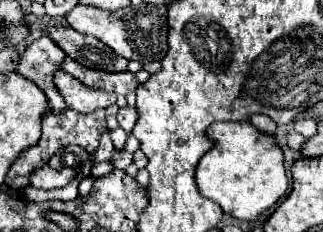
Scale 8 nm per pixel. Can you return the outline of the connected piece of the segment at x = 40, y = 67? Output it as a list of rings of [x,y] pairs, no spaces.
[[[42,36],[22,52],[16,68],[18,74],[30,78],[36,86],[40,86],[40,90],[48,96],[50,108],[54,112],[62,112],[64,108],[68,108],[52,82],[52,76],[58,70],[58,64],[64,60],[64,56],[64,50],[60,50],[48,36]]]

